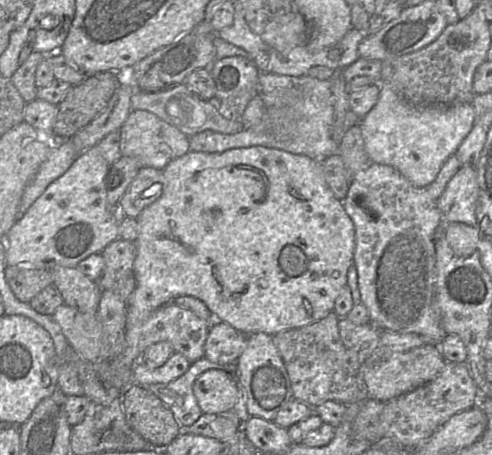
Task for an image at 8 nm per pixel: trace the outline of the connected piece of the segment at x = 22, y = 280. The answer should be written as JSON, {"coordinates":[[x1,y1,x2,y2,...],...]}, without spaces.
{"coordinates":[[7,266,5,278,15,297,22,302,29,302,36,294,53,284,50,270]]}

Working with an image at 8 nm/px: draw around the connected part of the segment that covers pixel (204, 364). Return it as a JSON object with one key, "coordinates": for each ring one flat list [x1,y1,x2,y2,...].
{"coordinates":[[202,357,191,363,188,370,169,383,149,384,146,387,156,395,173,413,182,428,188,428,203,414,193,392,198,376,207,370,224,370,228,374,236,371,235,364,217,364]]}

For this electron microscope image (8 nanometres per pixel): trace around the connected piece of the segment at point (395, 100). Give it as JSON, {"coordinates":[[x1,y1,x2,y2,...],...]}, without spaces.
{"coordinates":[[380,84,380,88,376,105,359,123,365,151,371,161,391,166,414,186,425,188,469,134,475,124,474,108,470,102,413,106,404,102,388,84]]}

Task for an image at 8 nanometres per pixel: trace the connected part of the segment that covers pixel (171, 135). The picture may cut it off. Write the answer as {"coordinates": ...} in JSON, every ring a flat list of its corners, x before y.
{"coordinates":[[132,110,119,131,121,154,137,159,142,167,162,170,171,160,190,151,190,138,187,135,145,110]]}

